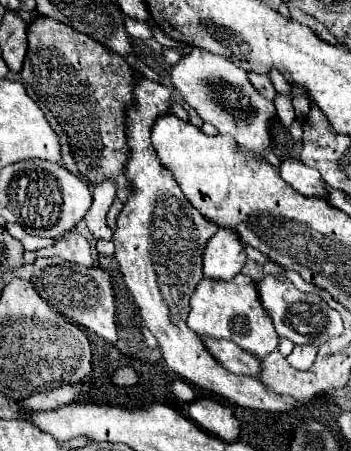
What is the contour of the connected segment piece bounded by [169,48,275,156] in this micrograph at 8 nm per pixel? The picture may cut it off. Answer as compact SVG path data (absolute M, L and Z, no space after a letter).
M193 48L189 56L183 56L179 64L169 68L169 78L183 100L195 108L205 122L211 122L219 134L229 134L243 150L253 150L257 156L263 156L263 150L271 146L267 128L275 116L275 106L257 94L247 80L247 72L233 66L231 60Z

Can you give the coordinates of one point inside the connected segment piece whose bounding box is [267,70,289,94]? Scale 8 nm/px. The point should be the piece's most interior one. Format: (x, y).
(280, 85)

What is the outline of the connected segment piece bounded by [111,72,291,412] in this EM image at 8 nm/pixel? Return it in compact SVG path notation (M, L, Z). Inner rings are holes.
M135 72L133 104L125 112L125 138L129 146L125 178L131 184L131 190L129 200L117 216L117 228L111 240L115 244L115 260L123 274L123 282L139 306L145 326L157 338L169 370L243 408L265 412L291 410L291 406L285 404L279 394L269 392L261 380L237 376L225 370L205 350L201 336L189 330L185 322L189 314L189 298L203 280L201 254L205 252L205 242L209 242L219 226L215 222L207 222L207 218L193 208L187 198L183 198L177 180L173 180L169 170L161 166L157 152L153 152L151 128L159 116L171 112L171 102L173 94L167 86L151 82L141 72Z

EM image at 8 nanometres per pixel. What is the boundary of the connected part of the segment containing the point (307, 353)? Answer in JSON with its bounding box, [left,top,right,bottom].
[287,344,317,370]

